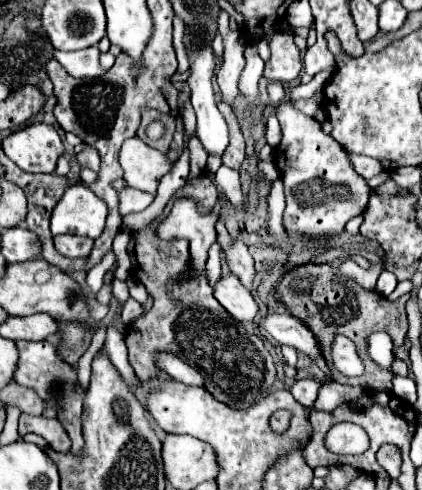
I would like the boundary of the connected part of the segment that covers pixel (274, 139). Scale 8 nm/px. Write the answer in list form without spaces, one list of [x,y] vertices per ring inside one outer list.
[[[270,115],[266,121],[266,141],[270,147],[276,147],[280,143],[280,125],[274,115]]]

